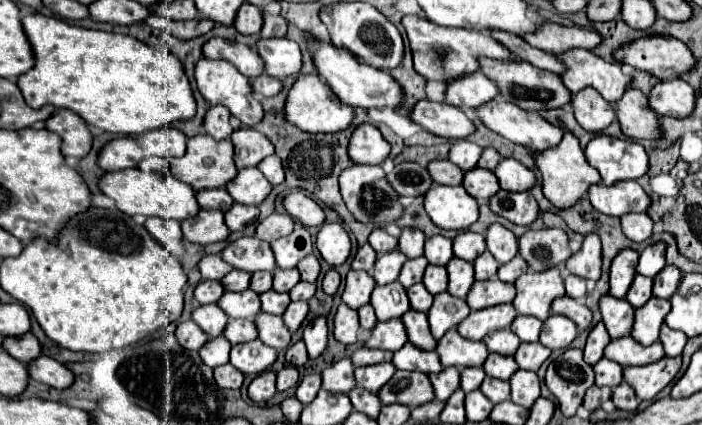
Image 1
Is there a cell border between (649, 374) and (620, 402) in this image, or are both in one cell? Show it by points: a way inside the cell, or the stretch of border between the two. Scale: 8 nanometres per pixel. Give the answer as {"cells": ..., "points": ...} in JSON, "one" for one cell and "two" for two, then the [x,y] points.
{"cells":"two","points":[[624,380],[629,385],[631,385],[631,387],[635,390],[637,397],[639,397],[640,399],[640,402]]}

